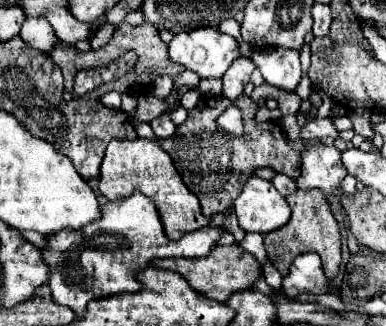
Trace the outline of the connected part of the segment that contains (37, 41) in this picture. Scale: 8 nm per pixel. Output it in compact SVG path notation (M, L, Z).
M27 16L19 34L29 46L41 50L41 52L51 52L51 48L55 48L55 44L59 42L59 38L55 36L55 30L51 28L51 24L47 24L47 20L43 20L43 16Z

